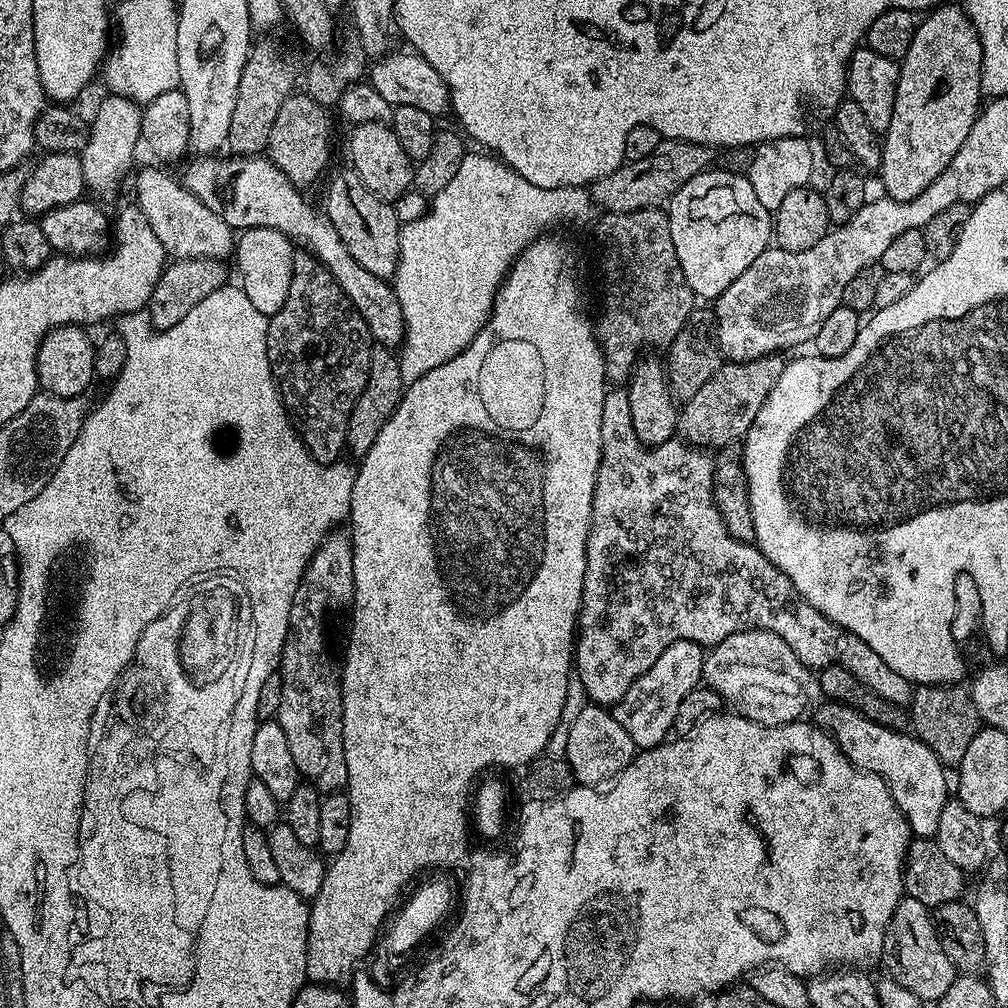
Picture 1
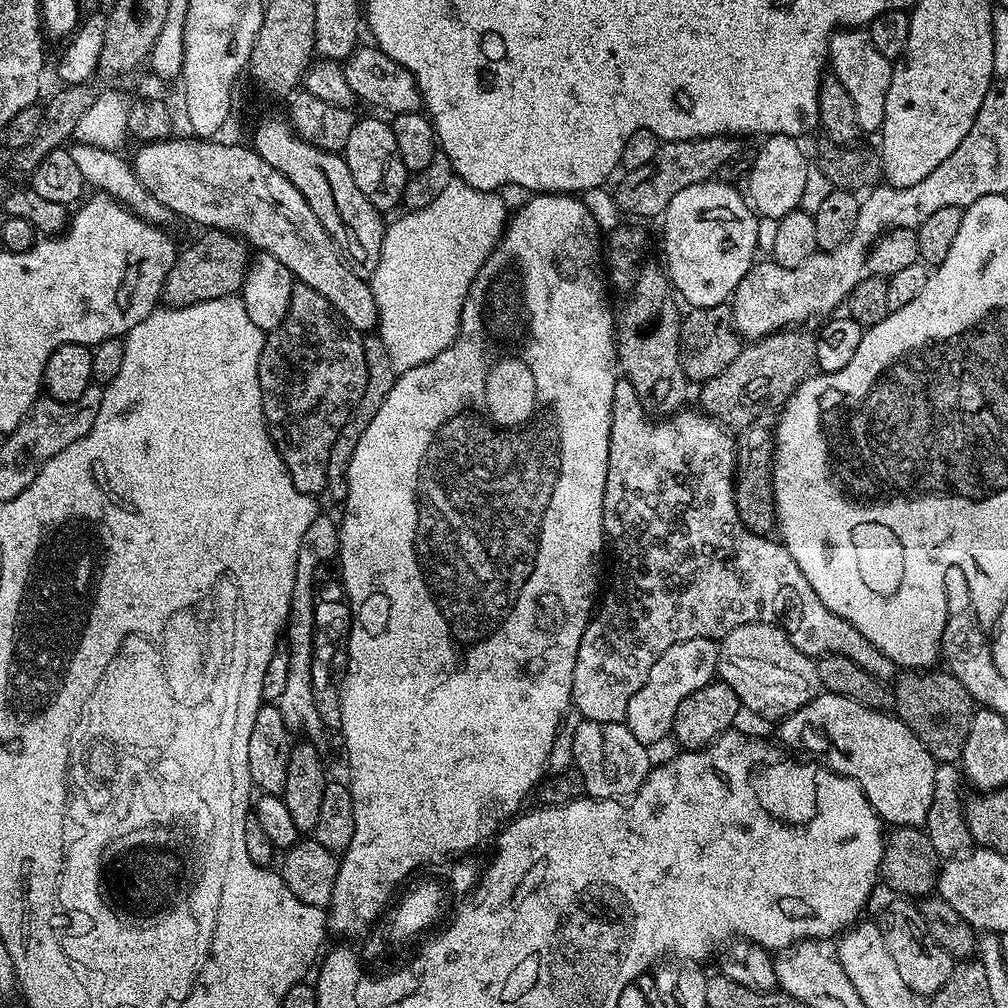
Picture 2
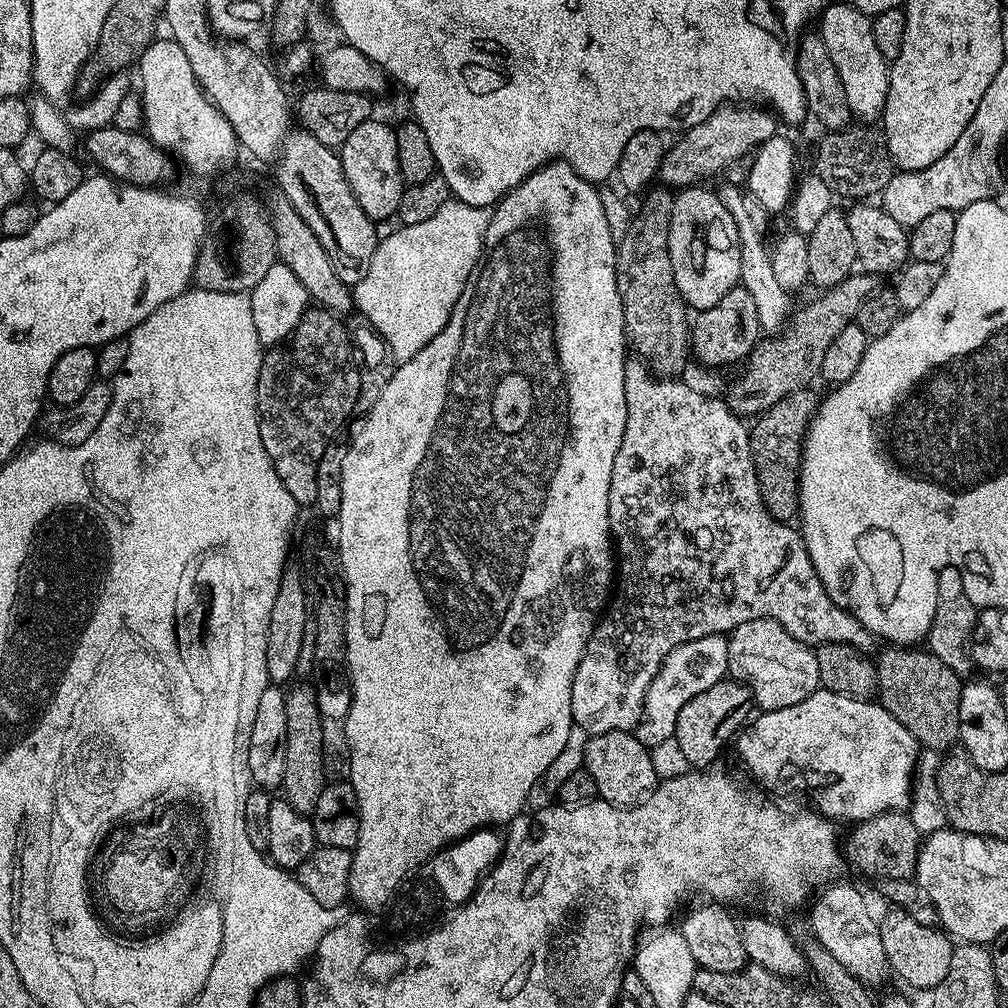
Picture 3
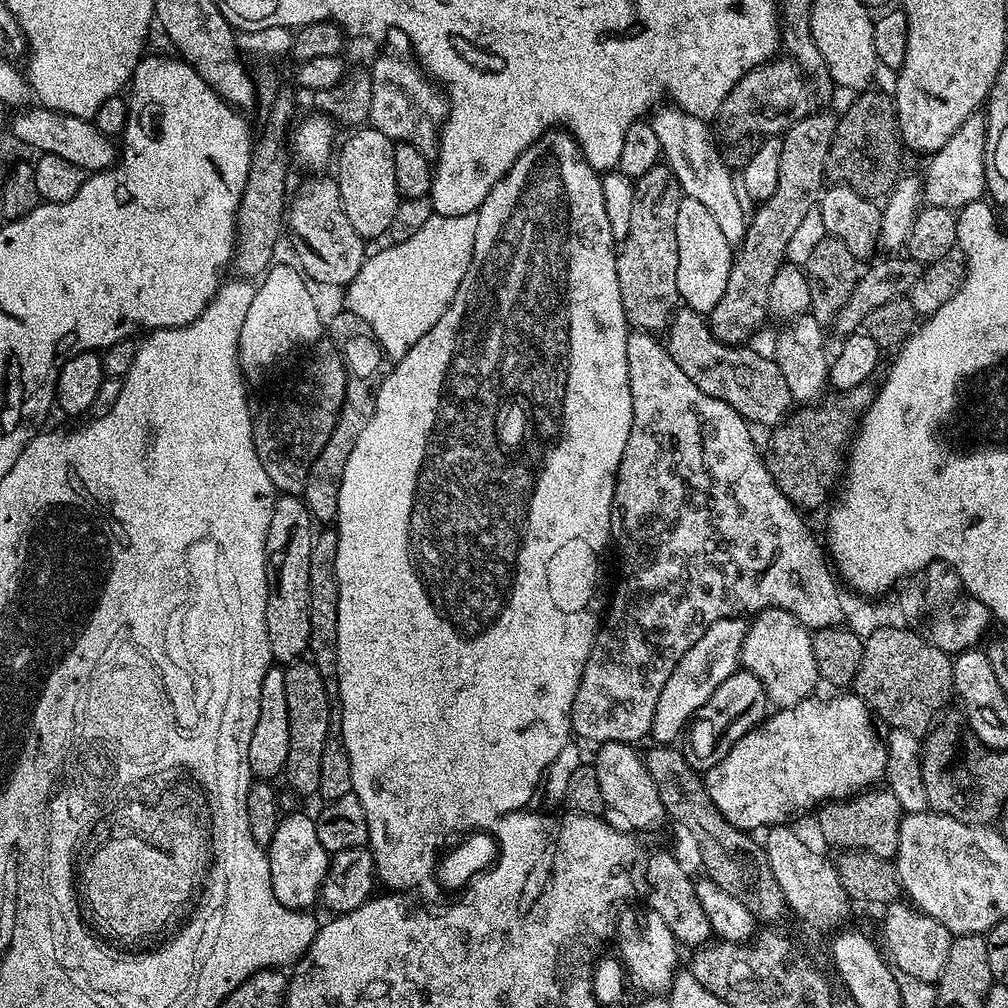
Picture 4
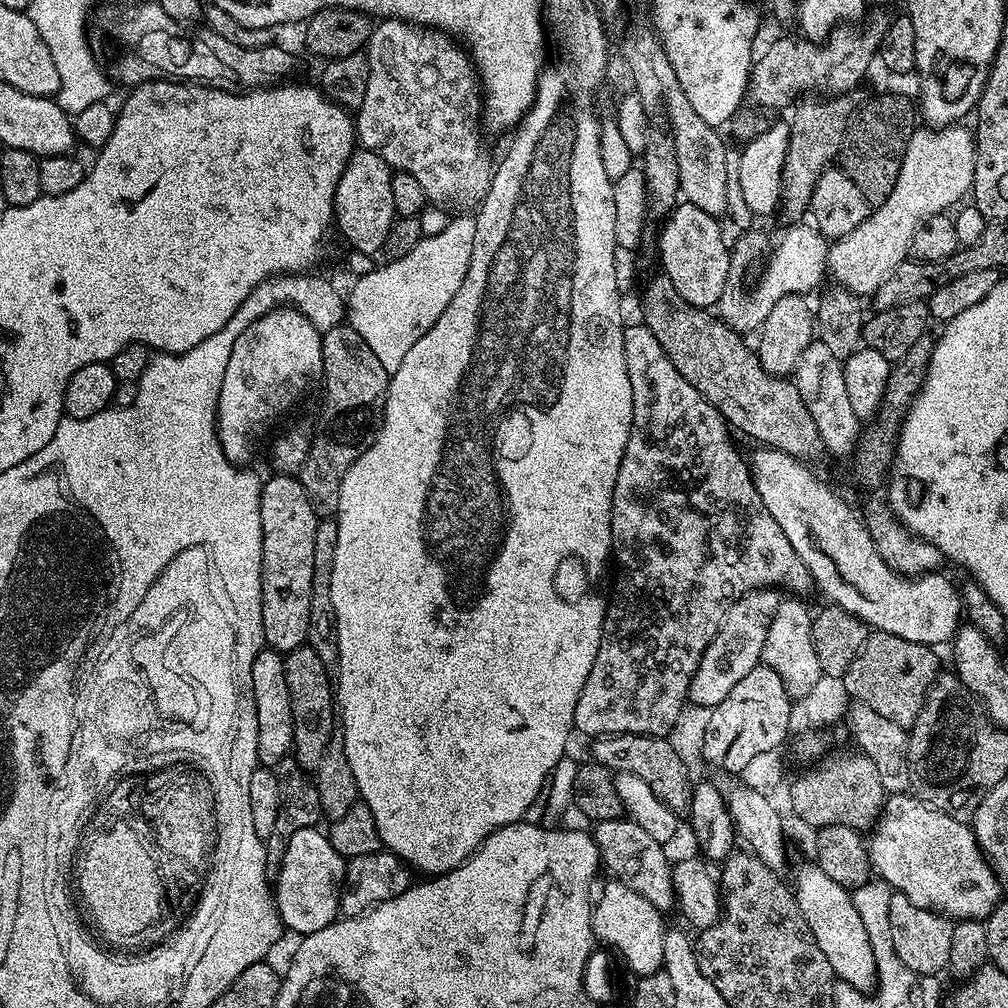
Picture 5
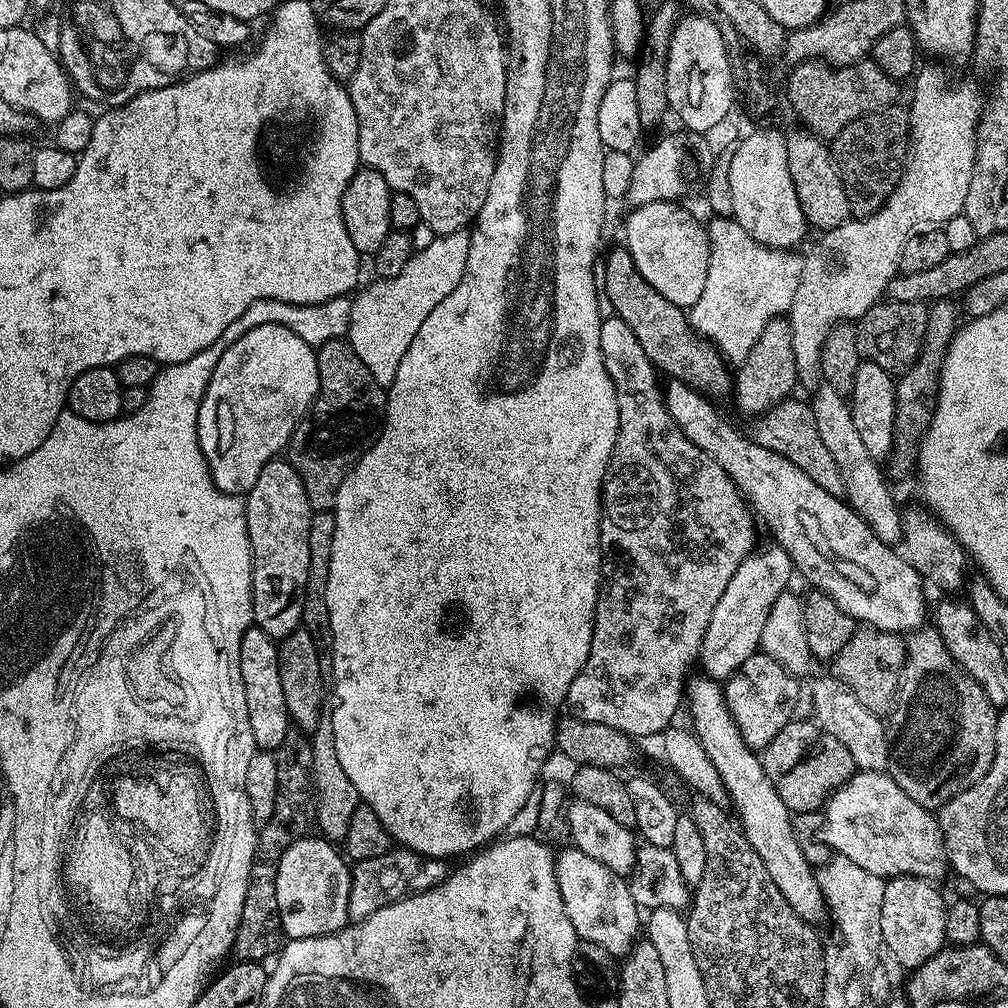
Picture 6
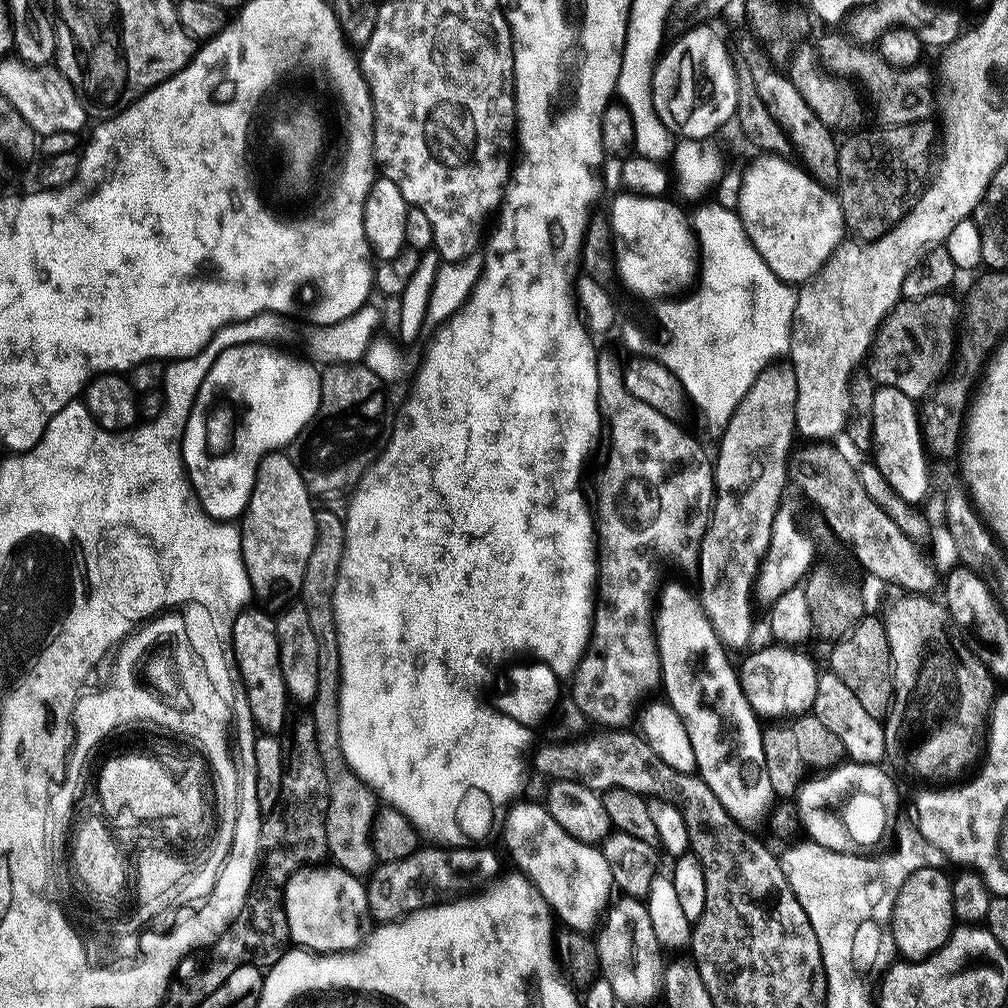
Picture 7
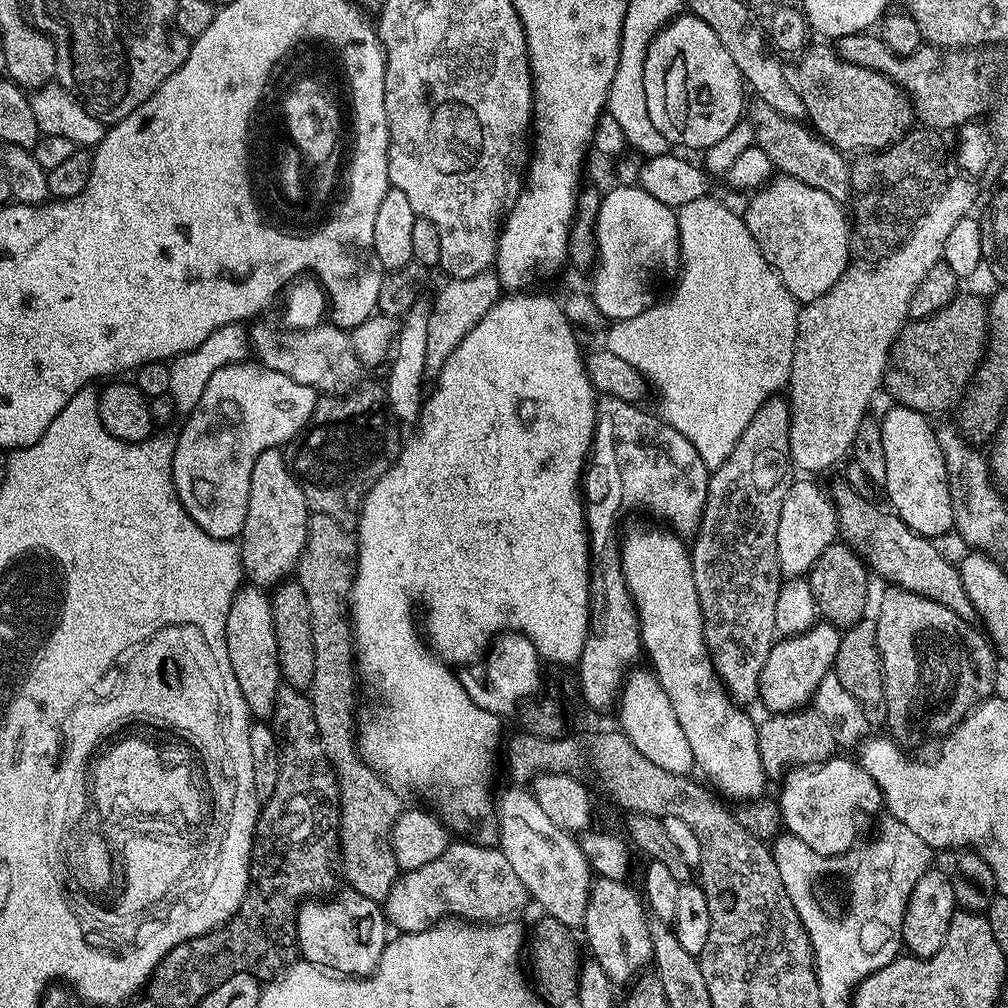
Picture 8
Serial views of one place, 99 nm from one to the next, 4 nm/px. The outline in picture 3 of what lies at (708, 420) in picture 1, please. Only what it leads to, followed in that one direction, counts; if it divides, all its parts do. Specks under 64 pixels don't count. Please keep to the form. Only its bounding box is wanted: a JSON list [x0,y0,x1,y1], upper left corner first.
[728,270,878,418]

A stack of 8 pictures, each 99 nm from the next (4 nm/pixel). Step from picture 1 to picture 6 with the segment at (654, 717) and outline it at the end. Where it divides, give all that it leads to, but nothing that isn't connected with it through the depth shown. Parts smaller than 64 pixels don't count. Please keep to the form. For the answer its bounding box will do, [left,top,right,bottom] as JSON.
[702,546,794,682]

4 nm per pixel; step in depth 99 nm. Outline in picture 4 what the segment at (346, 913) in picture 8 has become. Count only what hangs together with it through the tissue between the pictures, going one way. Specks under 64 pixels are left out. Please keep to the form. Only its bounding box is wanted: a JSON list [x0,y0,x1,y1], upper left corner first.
[268,812,330,909]

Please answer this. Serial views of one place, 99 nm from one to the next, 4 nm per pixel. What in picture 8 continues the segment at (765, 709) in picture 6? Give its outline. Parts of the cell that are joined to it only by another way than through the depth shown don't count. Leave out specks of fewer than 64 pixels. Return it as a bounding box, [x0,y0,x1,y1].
[759,622,841,714]

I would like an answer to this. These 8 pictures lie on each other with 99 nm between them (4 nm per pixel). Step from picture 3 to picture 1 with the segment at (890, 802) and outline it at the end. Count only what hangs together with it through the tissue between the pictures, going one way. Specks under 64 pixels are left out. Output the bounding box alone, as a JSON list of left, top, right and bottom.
[815,702,950,838]

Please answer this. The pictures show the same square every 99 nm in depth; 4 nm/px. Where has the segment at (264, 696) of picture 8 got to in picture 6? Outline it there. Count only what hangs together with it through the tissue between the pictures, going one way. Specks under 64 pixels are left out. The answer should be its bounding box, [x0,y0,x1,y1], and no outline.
[239,626,290,750]

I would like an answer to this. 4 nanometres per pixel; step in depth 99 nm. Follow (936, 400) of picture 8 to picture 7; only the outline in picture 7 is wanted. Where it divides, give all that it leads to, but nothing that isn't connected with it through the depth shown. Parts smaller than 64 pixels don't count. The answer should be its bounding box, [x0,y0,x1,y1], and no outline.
[866,292,958,402]

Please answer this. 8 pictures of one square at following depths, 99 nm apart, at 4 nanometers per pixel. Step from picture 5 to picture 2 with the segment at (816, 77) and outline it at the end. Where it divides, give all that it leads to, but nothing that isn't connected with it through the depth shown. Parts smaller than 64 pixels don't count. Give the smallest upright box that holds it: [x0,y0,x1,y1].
[614,134,737,217]

